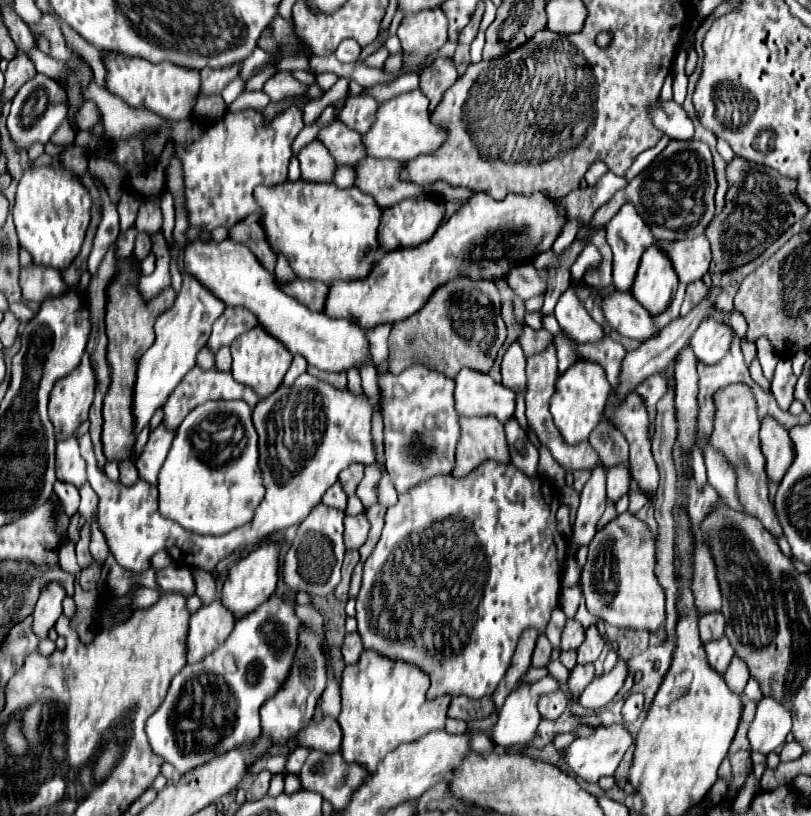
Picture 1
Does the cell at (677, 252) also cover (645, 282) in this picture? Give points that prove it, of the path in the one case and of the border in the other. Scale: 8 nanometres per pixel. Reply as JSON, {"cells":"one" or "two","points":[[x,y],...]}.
{"cells":"two","points":[[655,244],[668,256],[668,259],[670,260],[670,263],[673,265],[674,271],[678,276],[679,283]]}

